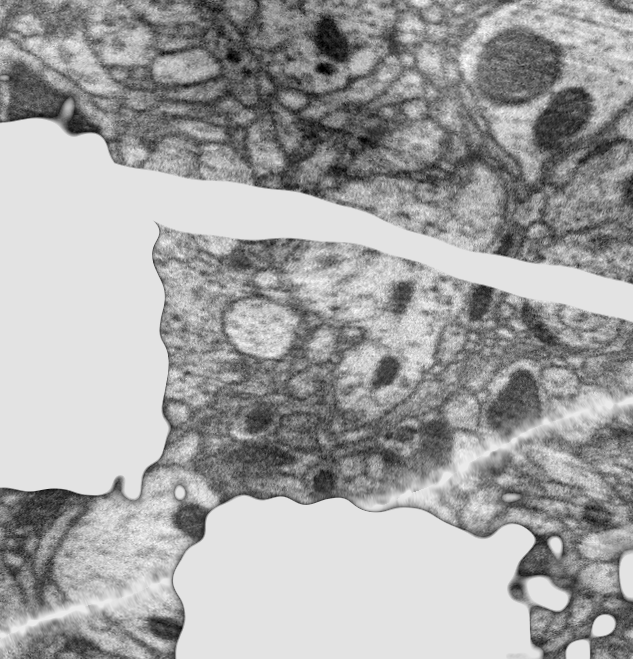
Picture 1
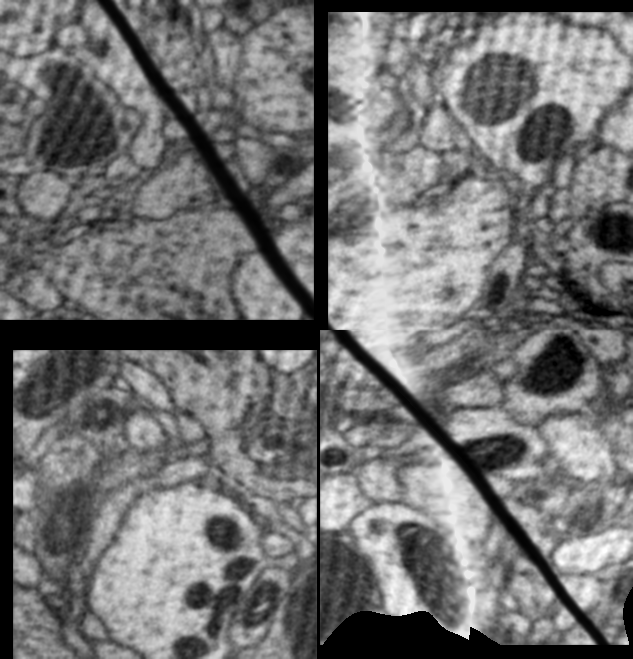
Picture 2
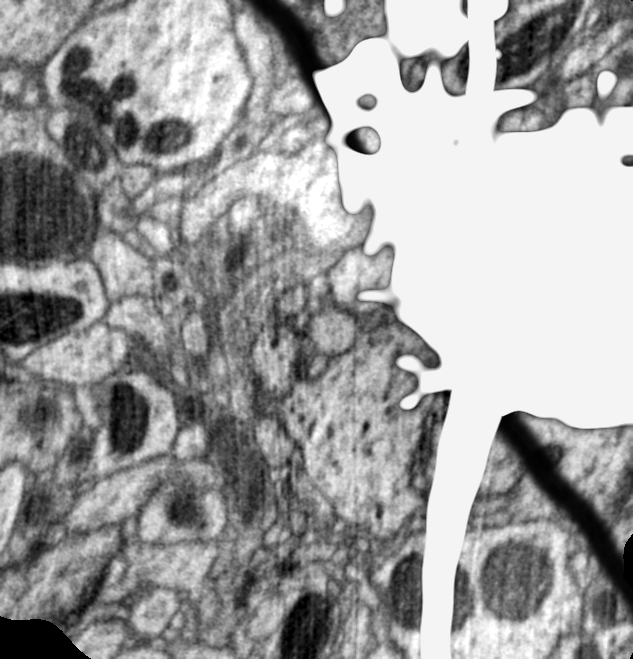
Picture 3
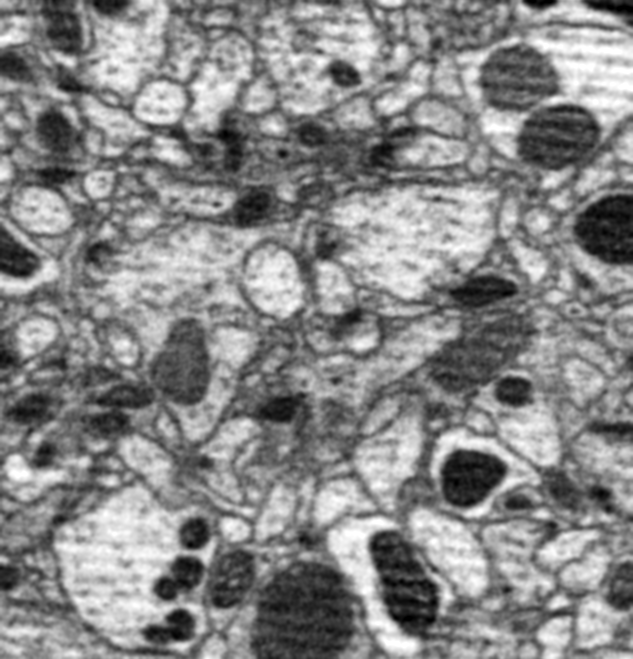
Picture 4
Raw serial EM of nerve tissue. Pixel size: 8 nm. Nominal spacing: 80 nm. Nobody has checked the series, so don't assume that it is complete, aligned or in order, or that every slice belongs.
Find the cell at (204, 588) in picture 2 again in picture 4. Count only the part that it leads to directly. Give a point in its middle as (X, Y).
(137, 571)

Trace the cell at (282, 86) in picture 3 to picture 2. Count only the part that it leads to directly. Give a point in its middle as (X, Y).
(146, 432)

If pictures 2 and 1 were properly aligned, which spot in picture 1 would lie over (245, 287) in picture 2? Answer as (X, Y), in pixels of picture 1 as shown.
(236, 325)

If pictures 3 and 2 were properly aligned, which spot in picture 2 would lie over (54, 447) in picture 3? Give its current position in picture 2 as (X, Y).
(528, 520)

